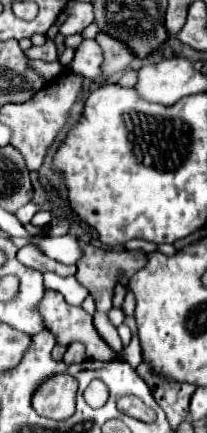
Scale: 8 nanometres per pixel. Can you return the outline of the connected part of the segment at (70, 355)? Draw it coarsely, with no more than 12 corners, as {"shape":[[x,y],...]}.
{"shape":[[72,342],[64,354],[64,362],[86,360],[86,346]]}

